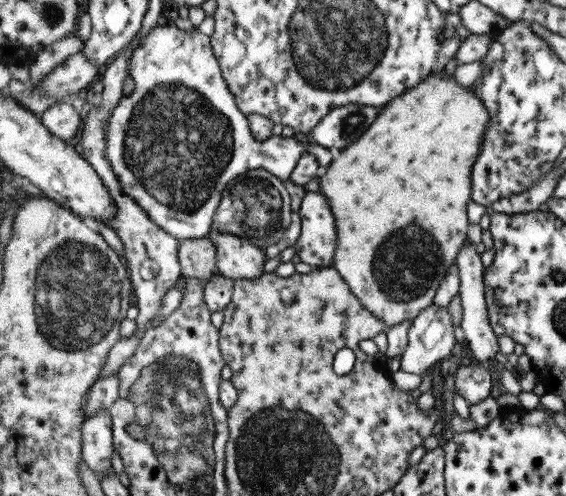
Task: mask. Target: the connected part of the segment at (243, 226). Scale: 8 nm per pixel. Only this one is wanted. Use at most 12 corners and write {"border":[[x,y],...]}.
{"border":[[266,169],[223,191],[214,227],[257,247],[280,242],[292,197]]}

